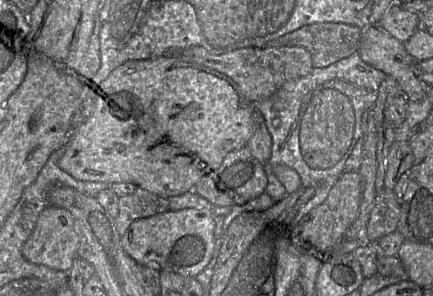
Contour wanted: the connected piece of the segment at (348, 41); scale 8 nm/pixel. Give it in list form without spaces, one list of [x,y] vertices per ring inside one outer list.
[[[323,22],[303,26],[263,46],[301,46],[311,55],[314,68],[327,67],[358,52],[362,29],[359,26]]]

